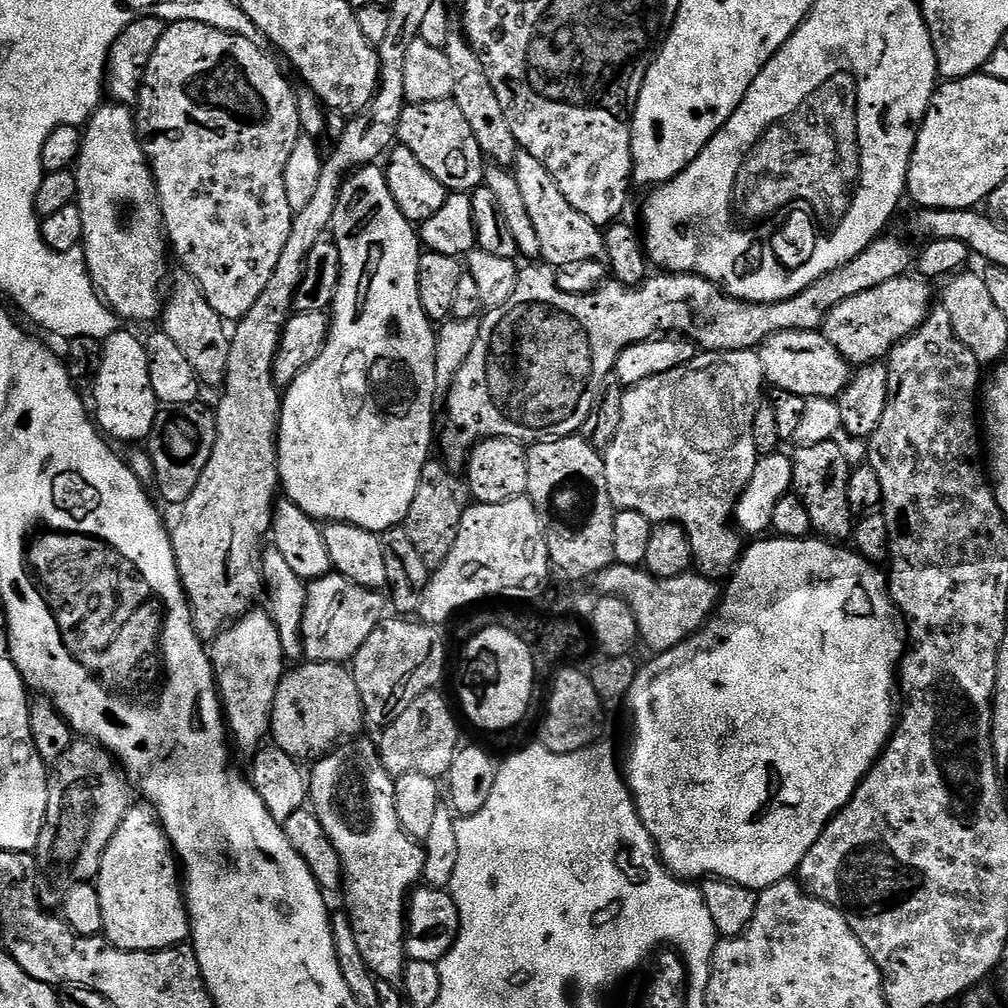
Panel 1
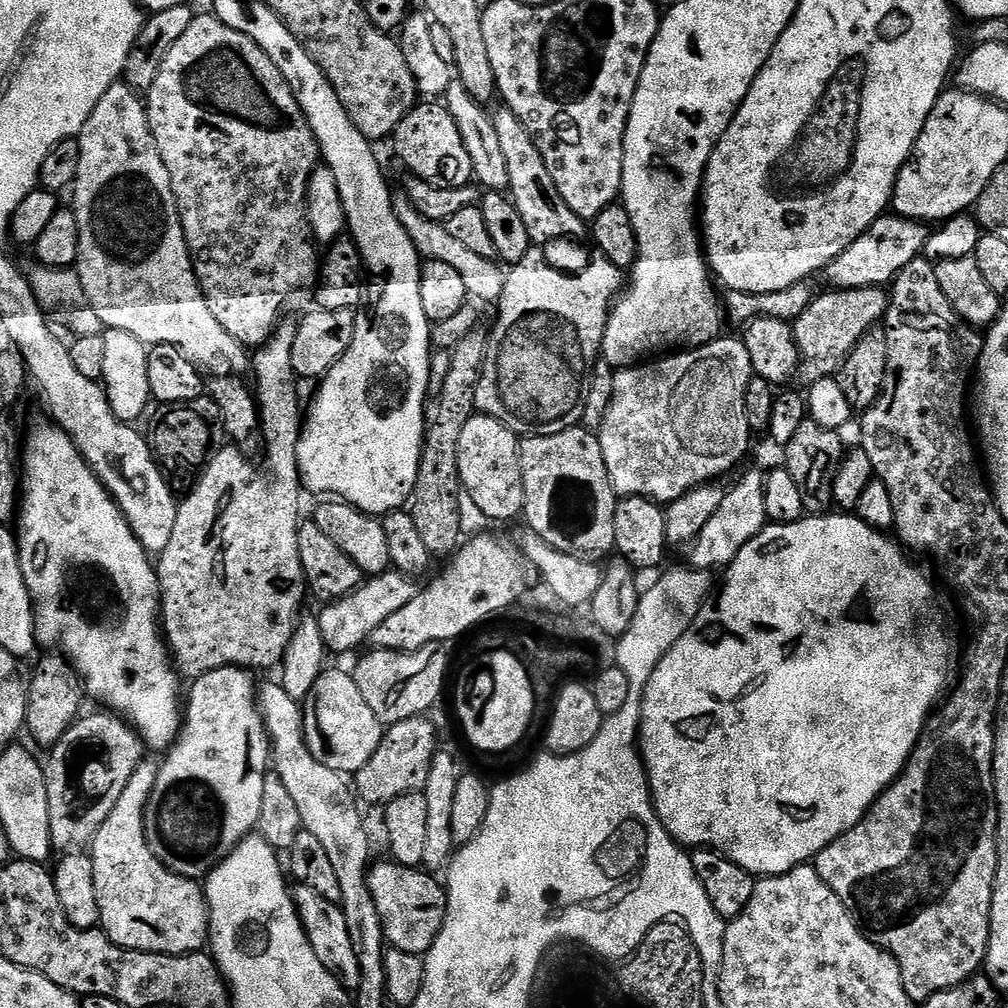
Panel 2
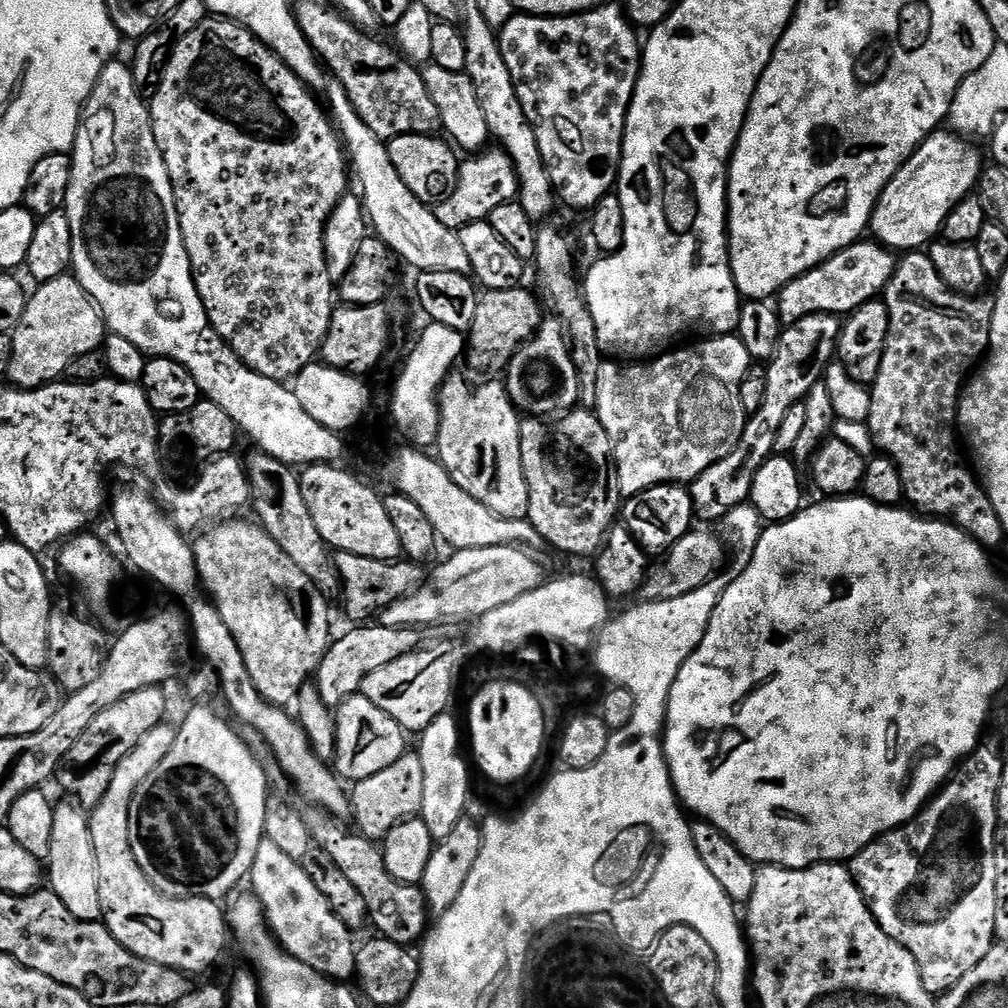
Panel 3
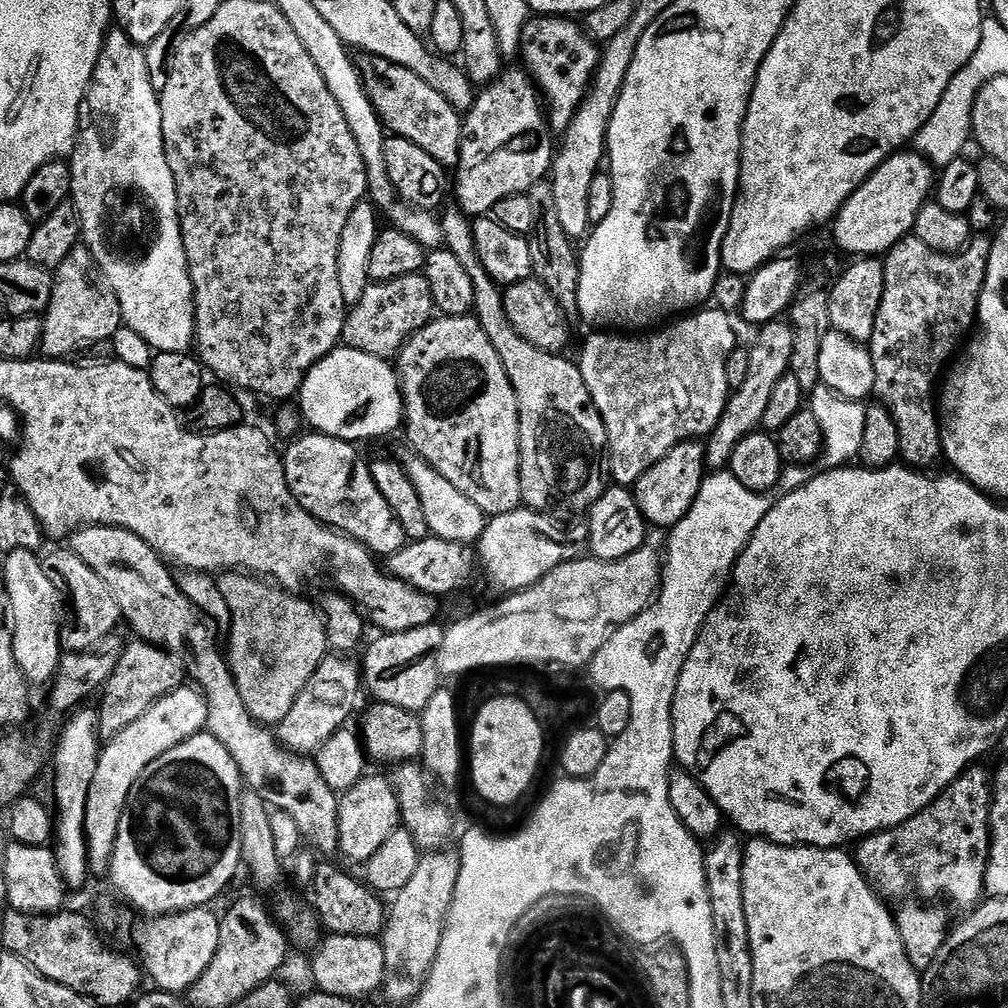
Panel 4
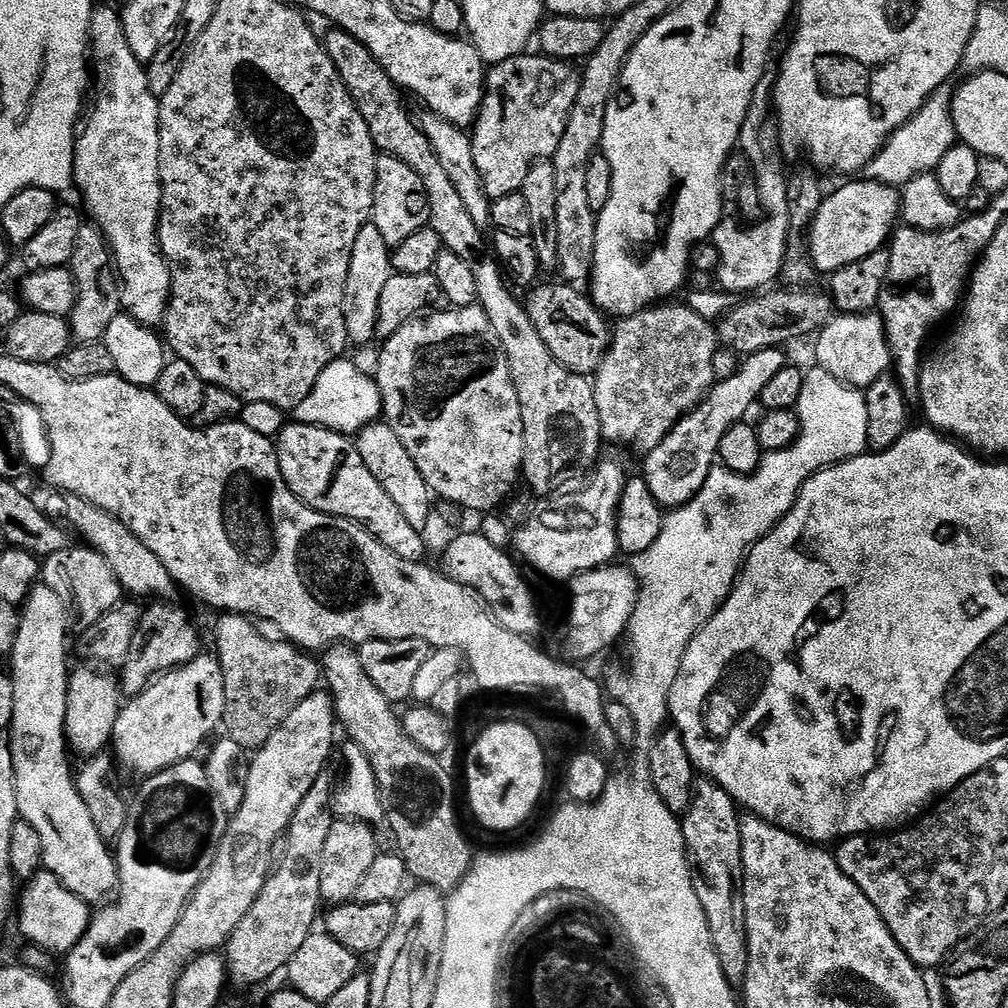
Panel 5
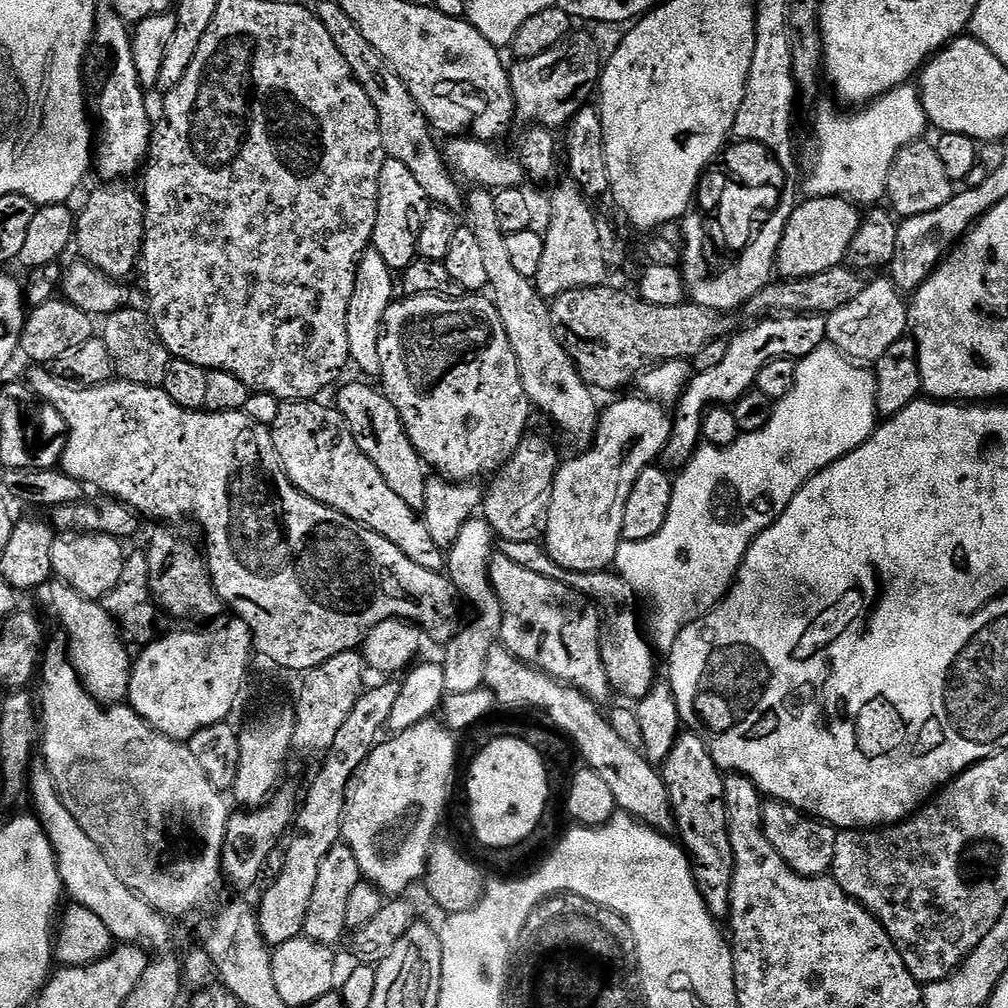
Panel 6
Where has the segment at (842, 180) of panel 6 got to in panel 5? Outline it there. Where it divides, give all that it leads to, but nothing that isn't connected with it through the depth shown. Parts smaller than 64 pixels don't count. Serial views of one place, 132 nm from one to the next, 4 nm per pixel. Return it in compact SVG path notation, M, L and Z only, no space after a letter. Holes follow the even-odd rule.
M948 90L935 92L869 161L866 167L867 179L877 180L880 184L906 185L921 172L935 173L942 158L946 158L948 151L955 148L957 143L956 128L952 125L952 92Z

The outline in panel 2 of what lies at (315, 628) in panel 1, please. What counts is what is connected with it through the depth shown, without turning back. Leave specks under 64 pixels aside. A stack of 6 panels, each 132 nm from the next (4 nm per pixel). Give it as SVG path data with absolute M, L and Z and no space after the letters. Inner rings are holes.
M389 570L381 572L379 576L365 579L355 592L349 596L343 596L340 600L333 600L325 603L321 612L318 612L318 619L321 626L322 638L329 653L352 652L360 643L367 641L390 614L398 614L406 602L410 602L416 596L417 585L409 577L401 572Z

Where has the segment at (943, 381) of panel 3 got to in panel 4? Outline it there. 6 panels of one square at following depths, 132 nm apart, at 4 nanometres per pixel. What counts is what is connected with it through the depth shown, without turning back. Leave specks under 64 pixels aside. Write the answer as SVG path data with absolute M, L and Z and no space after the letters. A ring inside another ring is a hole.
M909 238L895 244L883 257L882 306L878 310L878 318L874 322L874 334L870 341L876 383L874 396L887 408L893 418L894 426L898 428L899 459L913 470L932 470L928 468L934 467L938 462L941 463L940 422L938 408L934 403L934 389L946 365L957 355L962 341L973 331L977 323L980 291L986 278L988 255L991 249L991 239L976 238L963 252L955 256L943 256L940 252L930 250L921 240Z

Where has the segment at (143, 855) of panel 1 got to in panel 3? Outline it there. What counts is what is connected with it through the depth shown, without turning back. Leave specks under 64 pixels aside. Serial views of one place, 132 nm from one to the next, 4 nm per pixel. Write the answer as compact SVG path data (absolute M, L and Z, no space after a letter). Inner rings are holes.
M165 722L154 726L154 730L146 730L142 738L138 738L138 746L118 762L118 770L114 770L114 779L106 794L102 794L102 802L91 809L88 825L90 838L94 846L94 862L98 862L98 895L102 902L102 922L138 958L146 958L150 962L158 962L158 966L170 966L185 974L204 972L224 952L228 940L230 944L230 929L226 912L217 901L201 896L168 896L152 885L150 878L142 874L142 866L138 866L138 858L134 858L134 850L130 850L130 802L138 790L138 786L150 775L150 770L170 754L170 746L174 746L176 728Z

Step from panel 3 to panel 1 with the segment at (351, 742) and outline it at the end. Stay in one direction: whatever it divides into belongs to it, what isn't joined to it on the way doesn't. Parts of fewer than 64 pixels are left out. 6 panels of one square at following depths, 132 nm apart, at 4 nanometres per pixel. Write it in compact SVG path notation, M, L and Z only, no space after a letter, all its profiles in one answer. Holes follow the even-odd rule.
M304 662L293 668L296 668L293 672L292 669L285 671L280 680L278 694L274 698L270 736L276 739L273 740L275 747L308 762L327 753L343 732L348 736L354 735L366 717L358 686L347 667Z

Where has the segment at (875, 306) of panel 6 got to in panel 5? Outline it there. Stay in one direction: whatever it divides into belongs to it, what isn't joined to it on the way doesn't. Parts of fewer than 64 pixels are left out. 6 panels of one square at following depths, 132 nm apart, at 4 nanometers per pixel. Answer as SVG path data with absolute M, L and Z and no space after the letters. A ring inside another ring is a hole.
M833 315L832 319L820 329L815 340L815 363L849 388L866 390L875 380L889 371L890 345L884 335L884 322L879 315Z

